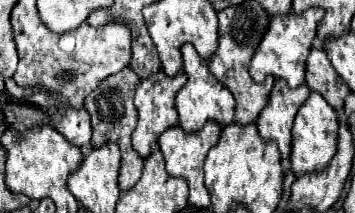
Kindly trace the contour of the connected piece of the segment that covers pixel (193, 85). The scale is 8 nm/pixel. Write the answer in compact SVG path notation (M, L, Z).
M182 44L180 46L182 60L184 60L184 72L188 76L188 82L178 90L176 94L176 112L178 112L178 126L184 132L198 132L204 122L216 120L220 126L226 126L234 122L234 96L220 84L212 72L208 72L208 62L198 56L198 52L192 48L192 44Z

